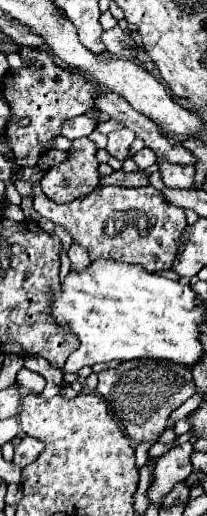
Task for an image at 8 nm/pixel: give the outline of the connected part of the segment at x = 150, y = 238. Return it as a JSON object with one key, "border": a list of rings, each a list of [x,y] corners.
{"border":[[[36,183],[34,193],[36,193],[34,209],[44,219],[50,219],[52,223],[62,225],[72,235],[72,241],[88,251],[90,261],[110,259],[110,261],[138,263],[146,271],[152,271],[152,273],[174,267],[174,259],[178,257],[178,243],[182,241],[182,235],[188,227],[186,215],[184,215],[182,207],[174,207],[172,203],[166,203],[166,199],[162,199],[162,191],[154,189],[152,185],[140,187],[140,189],[128,189],[128,187],[118,187],[118,185],[106,185],[106,187],[100,185],[90,195],[86,195],[86,199],[76,199],[74,203],[66,203],[66,205],[58,205],[52,199],[48,199],[42,193],[42,189],[38,187],[38,183]]]}

